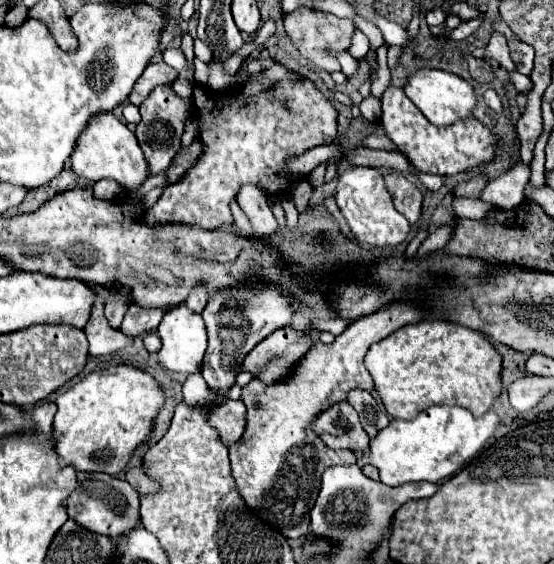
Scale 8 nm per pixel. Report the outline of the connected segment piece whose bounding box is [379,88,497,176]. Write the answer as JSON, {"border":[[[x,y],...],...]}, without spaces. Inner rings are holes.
{"border":[[[389,88],[381,98],[381,108],[383,114],[379,122],[383,130],[387,132],[391,142],[399,148],[399,152],[403,152],[419,172],[445,176],[465,172],[471,166],[479,166],[483,162],[493,160],[497,140],[493,132],[475,118],[445,128],[437,128],[429,120],[425,120],[421,110],[405,96],[403,88]]]}

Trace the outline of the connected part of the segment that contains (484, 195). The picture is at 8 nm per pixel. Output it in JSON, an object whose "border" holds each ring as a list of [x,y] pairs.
{"border":[[[519,162],[499,178],[491,180],[481,192],[481,200],[491,202],[497,208],[511,210],[525,200],[525,186],[529,178],[531,178],[531,168]]]}

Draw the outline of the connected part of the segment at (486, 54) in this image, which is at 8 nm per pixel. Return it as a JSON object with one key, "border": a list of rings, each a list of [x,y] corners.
{"border":[[[493,32],[491,34],[491,42],[485,48],[475,49],[471,55],[475,56],[475,58],[497,60],[509,72],[517,72],[517,64],[513,62],[511,52],[509,52],[509,46],[507,46],[507,40],[505,40],[505,36],[501,32]]]}

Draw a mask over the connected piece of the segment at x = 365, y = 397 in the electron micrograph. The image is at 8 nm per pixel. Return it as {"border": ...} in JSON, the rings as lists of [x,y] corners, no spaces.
{"border":[[[353,390],[349,392],[347,400],[353,404],[353,408],[357,410],[359,414],[359,420],[361,420],[361,426],[363,430],[375,438],[379,430],[383,430],[387,424],[389,424],[389,418],[387,418],[387,412],[383,410],[383,406],[373,398],[373,394],[365,392],[365,390]]]}

